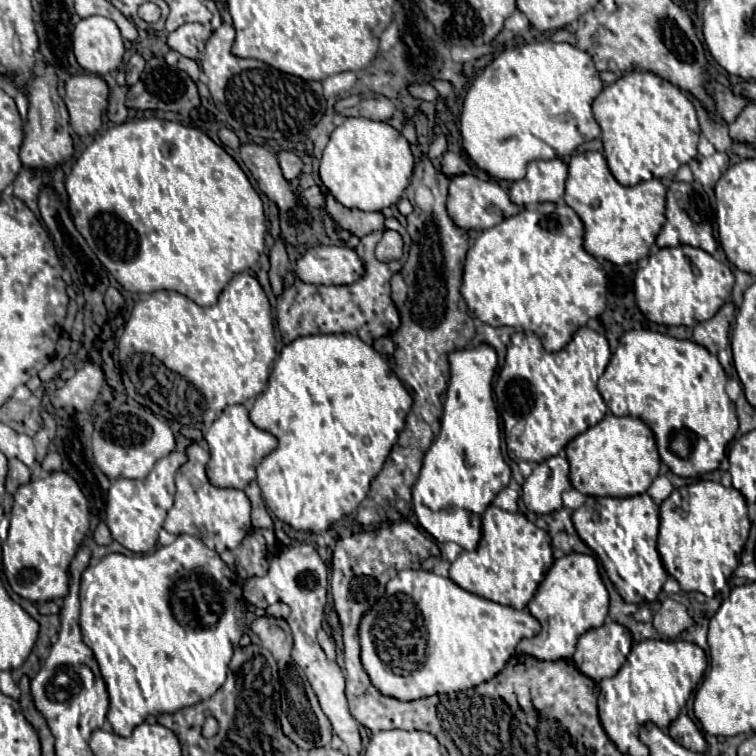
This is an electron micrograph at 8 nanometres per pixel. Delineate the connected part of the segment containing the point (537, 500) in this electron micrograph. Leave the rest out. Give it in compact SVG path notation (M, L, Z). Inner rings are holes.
M555 455L539 465L523 483L523 503L533 513L551 513L563 507L561 495L571 489L569 463Z

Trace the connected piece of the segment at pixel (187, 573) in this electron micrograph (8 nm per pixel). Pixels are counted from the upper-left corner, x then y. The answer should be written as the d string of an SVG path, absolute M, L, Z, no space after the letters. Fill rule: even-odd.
M179 535L175 543L159 547L153 553L111 553L105 555L95 567L87 567L81 577L79 624L83 641L95 653L105 679L110 703L107 719L117 735L129 737L131 731L149 715L175 713L183 707L205 701L225 683L234 646L243 635L239 597L235 591L239 591L237 573L233 573L215 551L209 551L205 543L193 535Z

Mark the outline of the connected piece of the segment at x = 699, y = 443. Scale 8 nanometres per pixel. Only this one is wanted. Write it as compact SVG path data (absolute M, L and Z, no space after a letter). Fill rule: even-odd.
M632 329L619 339L617 351L611 355L611 361L605 373L597 381L597 389L607 403L613 415L629 415L639 417L643 423L651 427L657 439L657 449L661 461L679 477L695 477L709 471L715 471L725 457L727 445L735 437L739 423L737 415L731 407L731 401L725 393L727 375L717 359L705 347L687 341L675 339L669 335L650 329Z

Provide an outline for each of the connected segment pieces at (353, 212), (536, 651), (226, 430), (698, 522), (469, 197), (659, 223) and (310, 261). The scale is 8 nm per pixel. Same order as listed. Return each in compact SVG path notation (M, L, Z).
M325 191L325 209L327 213L335 219L335 225L339 229L347 229L357 237L363 237L371 231L383 229L383 213L381 211L359 211L359 209L349 209L341 205L329 191Z
M571 553L555 559L553 567L545 575L533 601L527 607L529 613L541 623L541 633L533 639L523 639L516 647L517 653L531 655L539 661L571 659L579 635L593 627L601 627L609 611L609 595L599 575L597 561L583 553Z
M229 405L223 409L221 417L215 419L215 423L209 427L205 441L211 451L211 459L207 463L207 477L215 487L233 487L233 489L245 489L255 479L255 467L259 461L269 455L277 447L277 439L257 429L245 405Z
M697 481L687 487L675 489L659 507L661 519L661 537L657 543L657 551L661 555L665 571L677 579L683 593L701 591L707 597L715 596L727 586L727 577L721 567L736 569L739 565L739 555L747 541L751 522L747 516L747 502L737 489L723 487L715 481Z
M459 175L459 177L451 177L449 179L449 215L453 217L453 221L463 227L463 229L489 229L497 223L501 223L503 219L517 215L523 211L521 205L515 205L507 191L501 189L497 183L491 181L483 181L475 175Z
M577 153L569 161L565 203L585 223L585 251L615 265L637 263L649 255L649 249L665 223L665 193L667 189L661 179L623 187L611 175L601 153Z
M313 247L295 265L295 273L305 283L351 285L365 273L363 259L351 247Z

